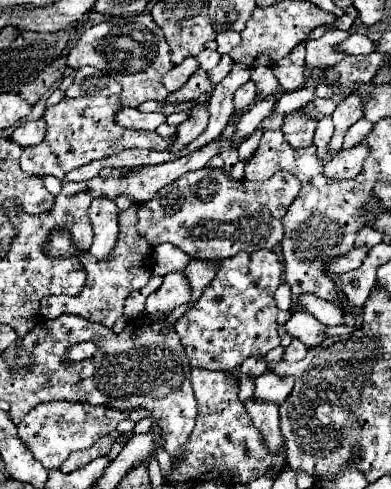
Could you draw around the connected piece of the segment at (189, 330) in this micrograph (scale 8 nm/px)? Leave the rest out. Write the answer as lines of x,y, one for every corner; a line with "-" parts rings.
273,250
237,252
219,264
217,276
205,288
197,304
193,304
175,324
191,368
235,372
249,356
265,356
281,344
277,334
277,306
269,304
269,294
275,294
281,284
283,264

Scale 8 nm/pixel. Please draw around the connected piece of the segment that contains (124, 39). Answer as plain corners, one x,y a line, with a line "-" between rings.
135,14
129,18
107,20
89,28
77,46
69,52
67,64
71,68
83,68
85,64
109,72
121,86
121,102
125,108
137,108
145,100
157,100
167,104
167,90
161,84
161,76
169,72
175,64
169,62
169,44
165,42
161,28
153,22
149,14

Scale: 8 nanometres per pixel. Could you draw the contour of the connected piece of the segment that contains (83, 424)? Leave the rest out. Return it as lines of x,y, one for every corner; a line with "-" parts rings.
49,402
49,404
41,404
33,408
33,412
29,412
17,428
19,428
21,442
33,452
33,456
47,470
57,470
71,452
93,446
101,436
107,436
109,432
113,432
115,426
127,418
129,418
129,412
113,410
105,406
89,406
83,402
75,402
75,404
73,402

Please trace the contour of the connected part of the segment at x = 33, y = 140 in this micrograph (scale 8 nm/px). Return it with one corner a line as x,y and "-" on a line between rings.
35,120
35,122
21,122
15,130
13,130
13,136
11,140
17,142
21,148
27,148
27,146
35,146
43,140
45,136
45,130
47,130
47,124
45,120

